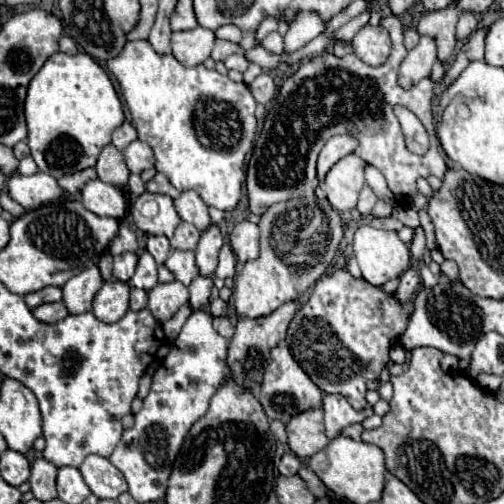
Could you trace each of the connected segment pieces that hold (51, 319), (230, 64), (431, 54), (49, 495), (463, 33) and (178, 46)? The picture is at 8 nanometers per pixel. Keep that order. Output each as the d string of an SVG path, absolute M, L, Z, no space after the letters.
M45 303L33 309L33 317L39 319L41 323L57 323L67 317L67 309L63 303Z
M231 55L231 57L225 59L225 67L227 69L237 69L237 71L243 73L249 67L249 61L245 57L241 57L241 55Z
M423 35L419 45L409 51L409 55L405 57L405 61L399 67L399 85L403 89L411 89L423 77L429 77L435 59L437 59L435 39Z
M35 459L35 463L31 465L31 477L29 477L29 485L35 499L39 499L41 503L55 499L57 497L55 479L57 479L57 467L45 459Z
M463 11L459 17L459 23L457 23L457 39L467 41L475 29L477 29L477 17L469 11Z
M203 27L171 35L173 57L185 67L195 67L203 63L211 55L213 43L215 43L215 33Z

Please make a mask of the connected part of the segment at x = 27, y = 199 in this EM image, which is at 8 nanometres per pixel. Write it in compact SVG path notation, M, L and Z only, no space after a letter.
M39 171L29 177L13 173L7 181L7 193L23 209L37 209L43 203L59 199L63 189L51 175Z

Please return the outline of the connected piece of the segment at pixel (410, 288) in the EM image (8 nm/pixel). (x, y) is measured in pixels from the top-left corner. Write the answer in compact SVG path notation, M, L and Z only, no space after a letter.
M409 267L409 269L401 275L401 283L399 283L399 289L397 289L397 297L399 297L401 301L407 301L407 299L413 295L413 291L417 289L419 283L421 283L419 273L417 273L413 267Z

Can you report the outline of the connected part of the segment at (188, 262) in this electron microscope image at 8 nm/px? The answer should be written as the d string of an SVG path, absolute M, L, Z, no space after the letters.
M173 251L171 257L165 261L165 267L183 285L189 285L199 275L199 271L195 267L195 255L193 255L193 251Z

